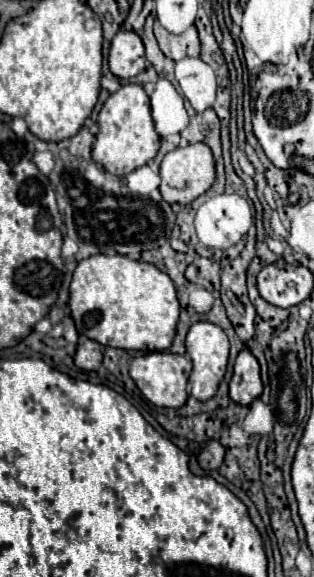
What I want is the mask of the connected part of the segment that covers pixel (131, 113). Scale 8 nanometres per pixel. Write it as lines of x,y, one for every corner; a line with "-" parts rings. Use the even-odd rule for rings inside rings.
126,83
116,93
112,93
98,115
98,127
100,131
92,147
92,157
116,177
124,177
146,165
160,149
160,135
156,133
150,115
150,99
142,85

